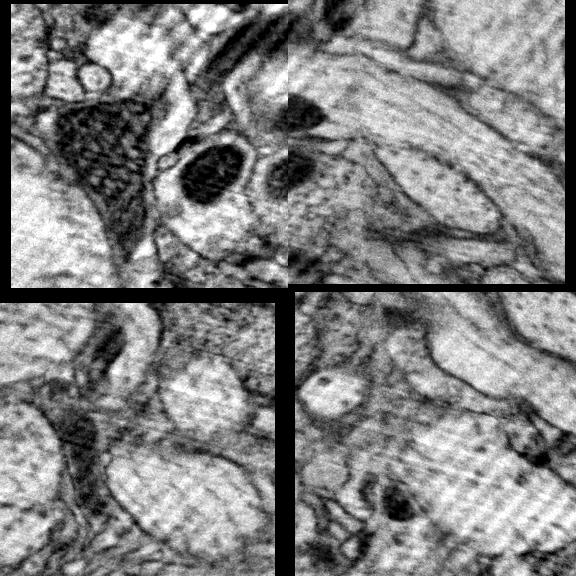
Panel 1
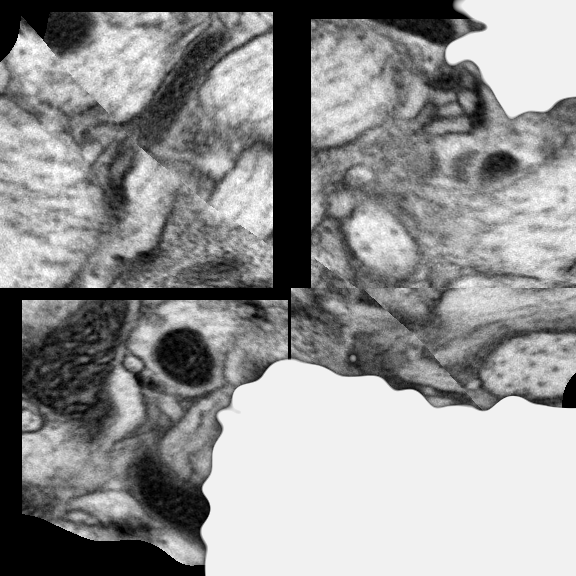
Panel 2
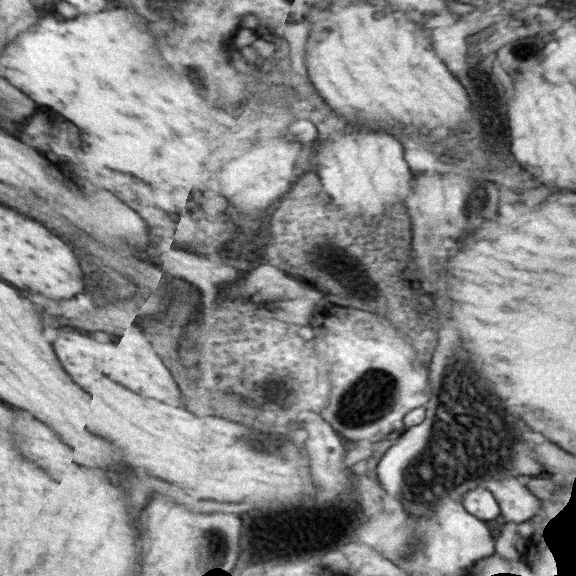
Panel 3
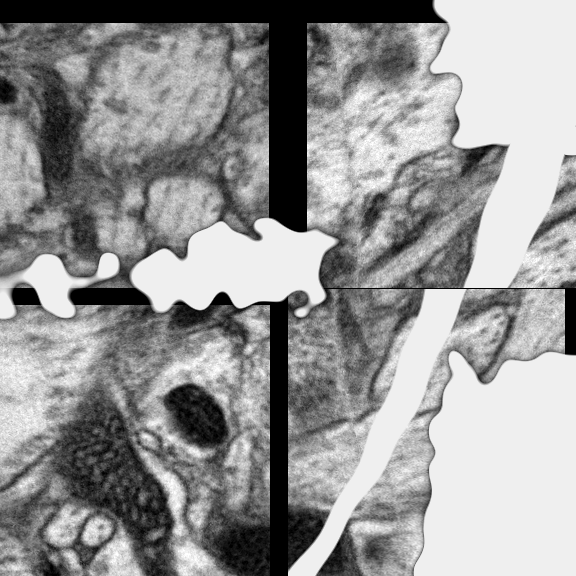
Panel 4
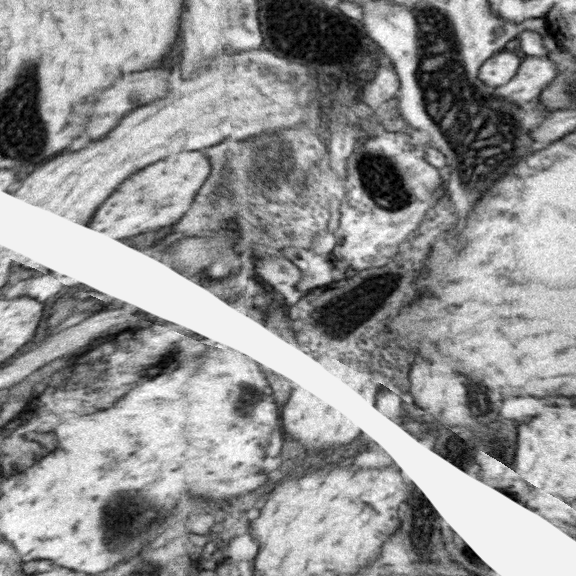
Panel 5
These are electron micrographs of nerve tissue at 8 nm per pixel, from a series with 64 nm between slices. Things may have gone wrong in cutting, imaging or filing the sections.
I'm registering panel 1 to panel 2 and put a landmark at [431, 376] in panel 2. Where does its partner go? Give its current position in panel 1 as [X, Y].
[457, 249]

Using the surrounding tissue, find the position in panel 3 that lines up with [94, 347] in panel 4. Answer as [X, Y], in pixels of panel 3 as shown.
[457, 315]

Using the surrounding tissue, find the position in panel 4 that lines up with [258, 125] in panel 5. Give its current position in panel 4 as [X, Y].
[327, 439]

